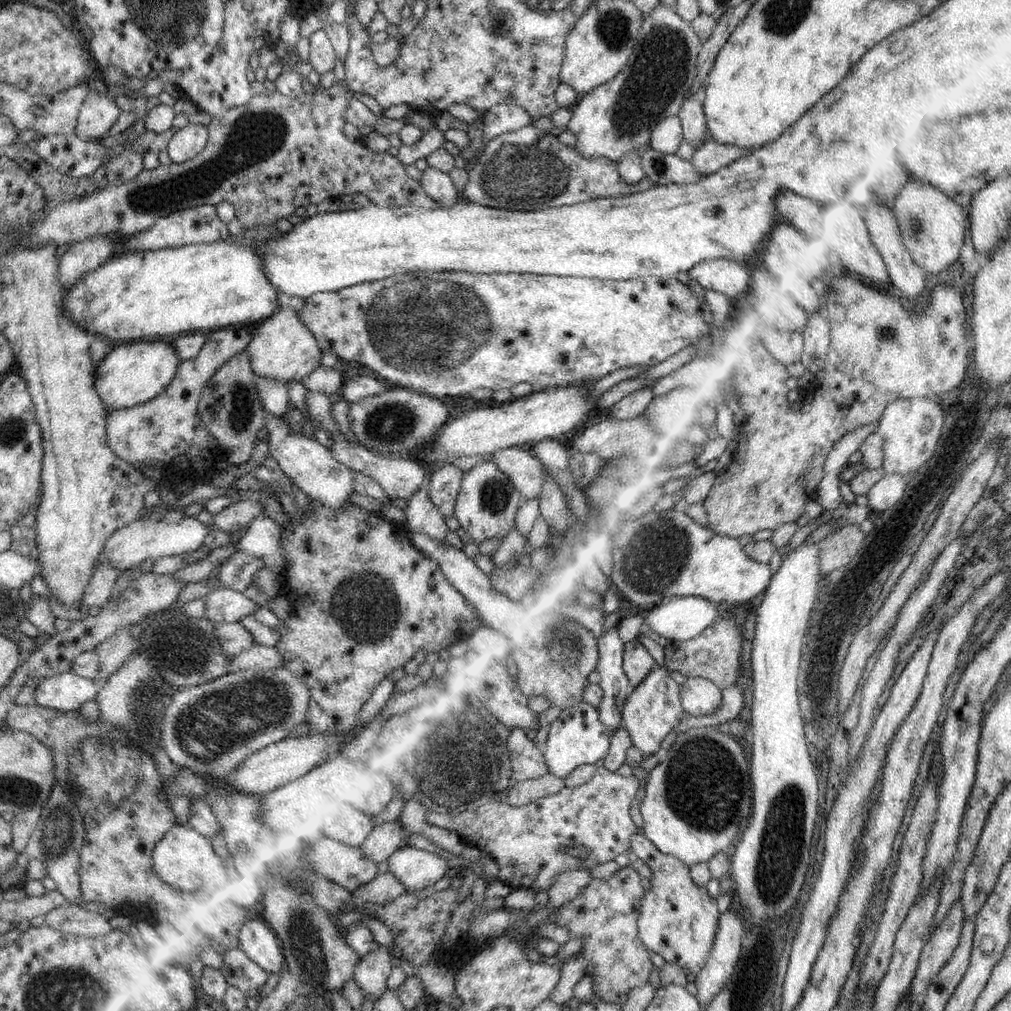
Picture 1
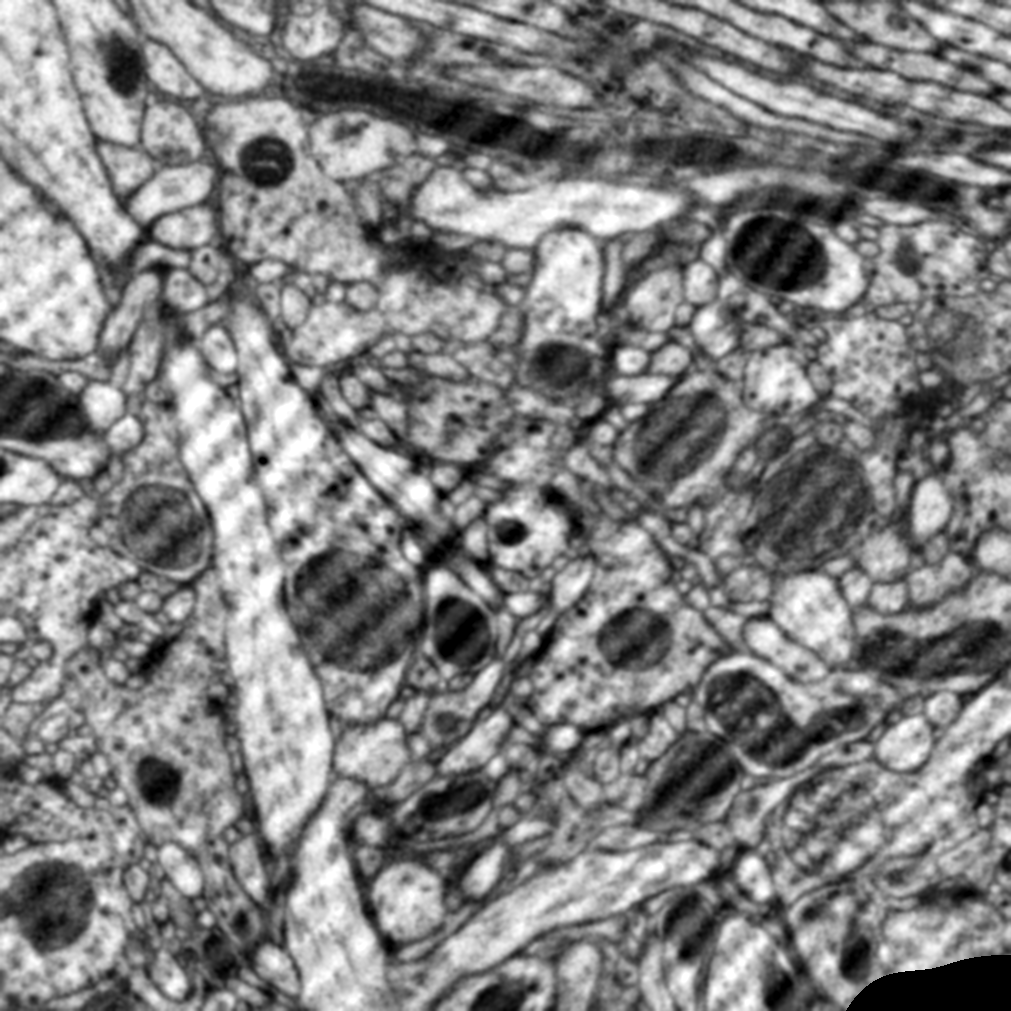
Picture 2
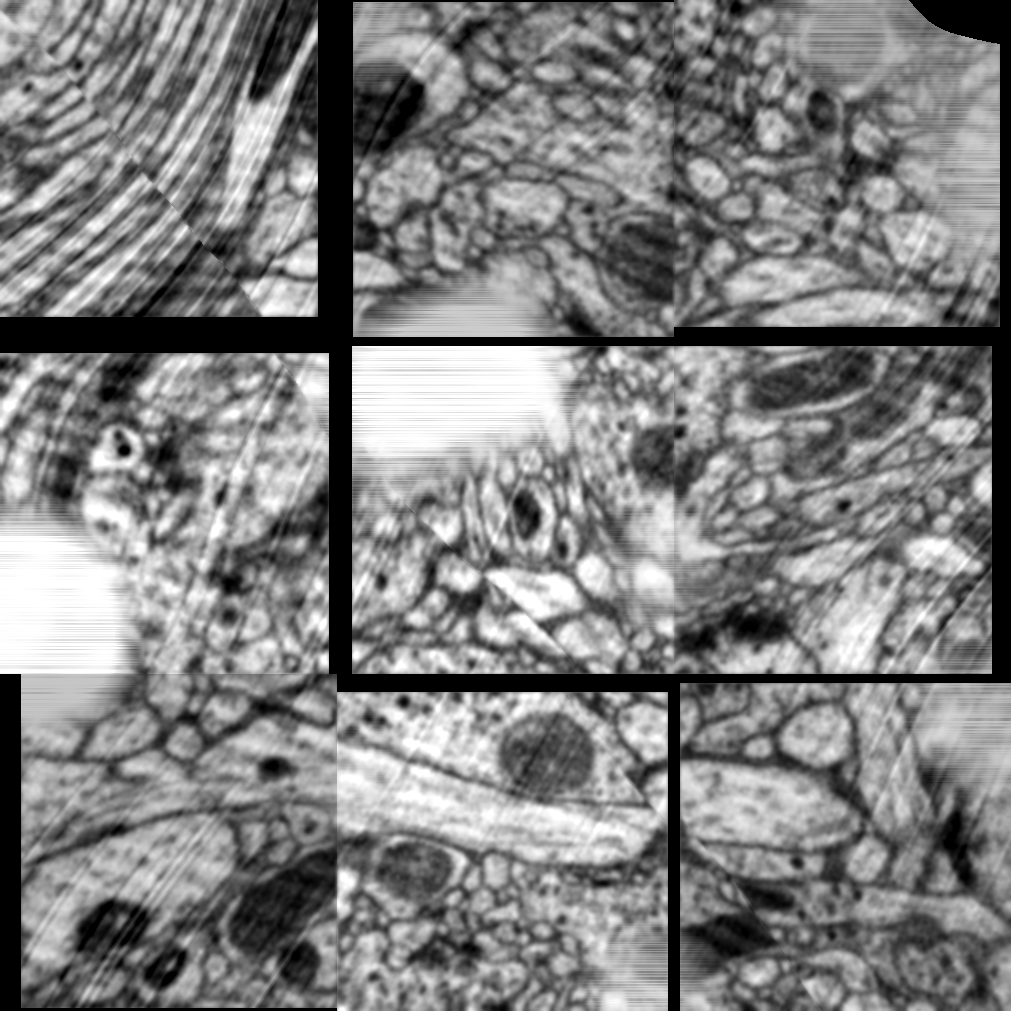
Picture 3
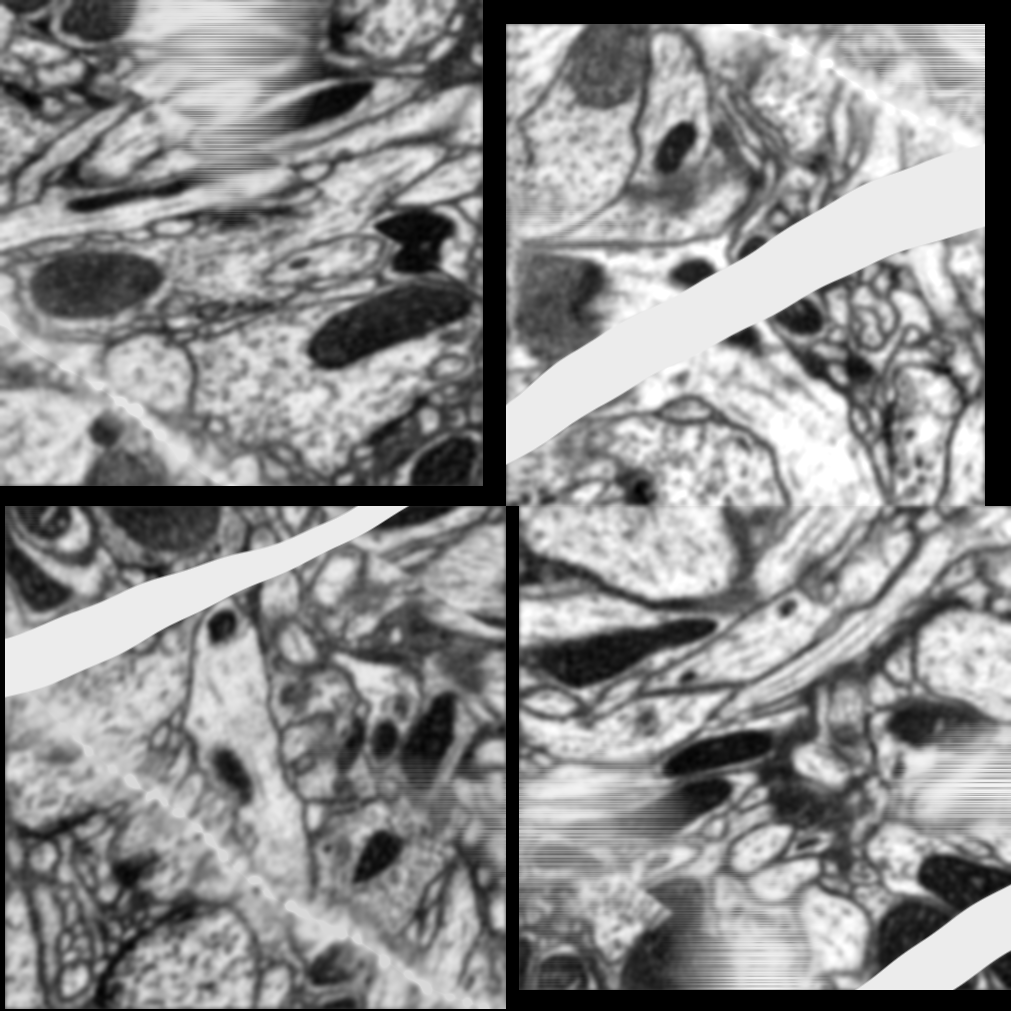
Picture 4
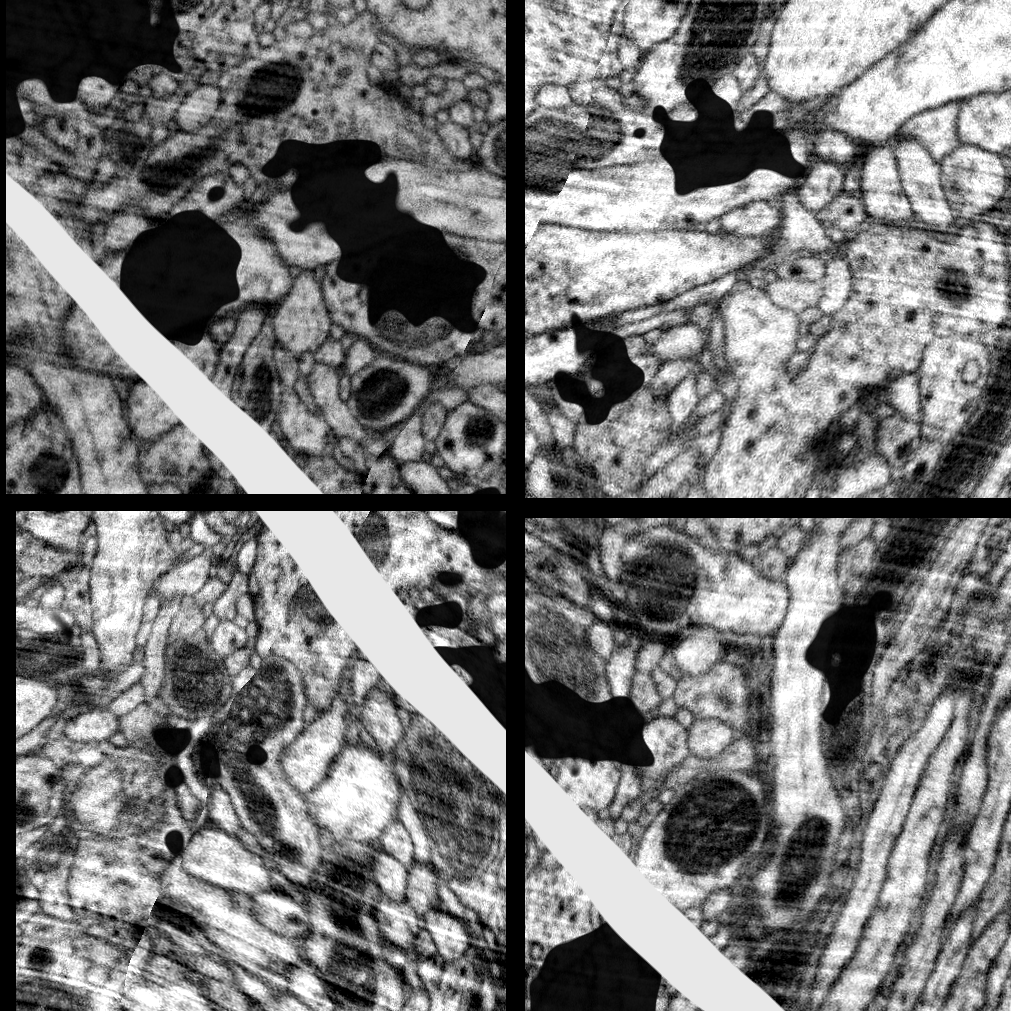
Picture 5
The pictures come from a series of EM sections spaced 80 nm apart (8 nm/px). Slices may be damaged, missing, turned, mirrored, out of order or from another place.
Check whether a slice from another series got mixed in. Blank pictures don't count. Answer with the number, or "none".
4

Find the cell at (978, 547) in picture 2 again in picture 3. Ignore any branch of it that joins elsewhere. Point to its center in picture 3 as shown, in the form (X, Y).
(774, 81)

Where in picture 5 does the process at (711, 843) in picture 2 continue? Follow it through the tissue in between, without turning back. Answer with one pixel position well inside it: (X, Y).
(135, 697)

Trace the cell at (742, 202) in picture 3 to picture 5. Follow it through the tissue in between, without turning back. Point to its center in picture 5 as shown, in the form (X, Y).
(424, 888)

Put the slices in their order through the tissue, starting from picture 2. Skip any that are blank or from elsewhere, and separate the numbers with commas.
2, 5, 1, 3

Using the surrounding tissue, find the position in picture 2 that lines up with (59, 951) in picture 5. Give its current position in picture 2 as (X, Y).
(1010, 844)

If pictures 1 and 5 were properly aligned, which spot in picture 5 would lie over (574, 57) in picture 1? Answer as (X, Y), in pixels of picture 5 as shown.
(637, 17)

